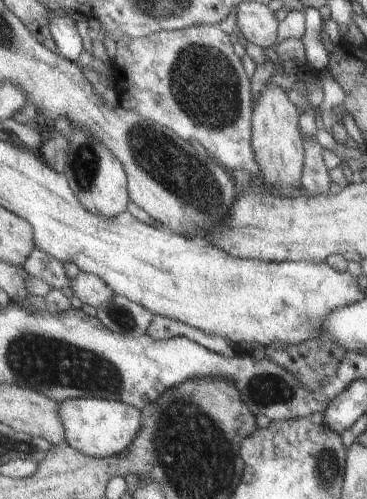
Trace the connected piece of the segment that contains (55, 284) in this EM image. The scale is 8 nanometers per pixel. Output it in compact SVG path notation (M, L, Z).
M34 249L20 266L29 277L44 281L51 290L68 291L70 278L66 275L64 263L50 257L40 249Z

